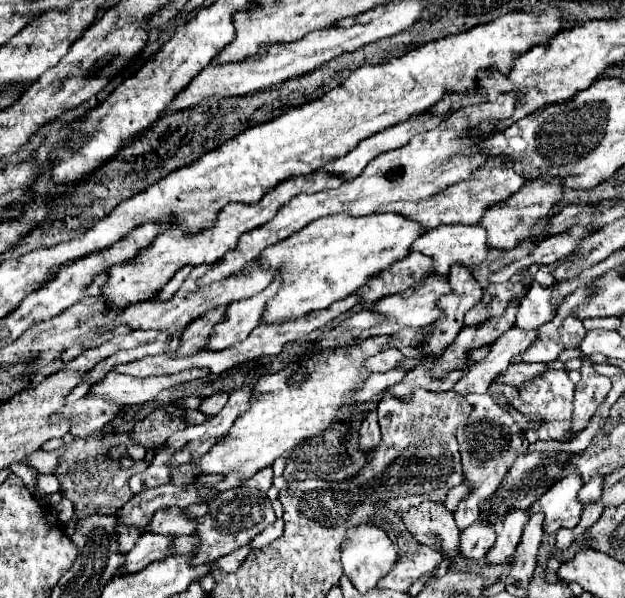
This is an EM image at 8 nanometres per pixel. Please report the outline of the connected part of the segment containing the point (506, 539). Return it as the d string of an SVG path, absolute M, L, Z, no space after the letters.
M508 509L504 517L498 517L498 521L494 523L498 537L486 555L490 563L504 563L514 553L526 523L528 523L528 511L524 509Z

